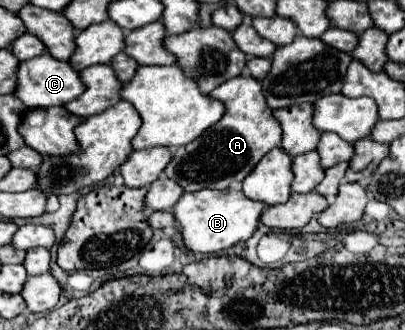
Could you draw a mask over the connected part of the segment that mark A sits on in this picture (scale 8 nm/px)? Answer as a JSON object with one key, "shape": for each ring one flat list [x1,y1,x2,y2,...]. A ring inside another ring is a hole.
{"shape":[[238,75,222,83,210,91,210,97,220,99,226,105,224,117,192,143,178,147,170,165,166,167,166,175,180,183,184,191,200,191,204,187,228,189,240,185,258,165,258,161,282,141,282,127,266,103,262,85,250,75]]}

